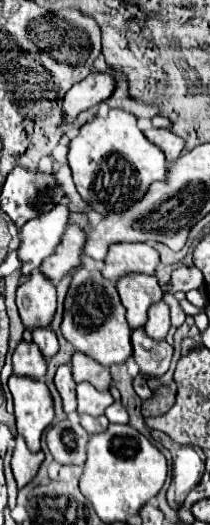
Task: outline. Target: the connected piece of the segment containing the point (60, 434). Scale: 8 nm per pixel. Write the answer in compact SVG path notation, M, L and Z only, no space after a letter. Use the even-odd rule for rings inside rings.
M75 420L57 422L47 432L49 452L59 464L83 466L87 442L89 442L89 434Z

